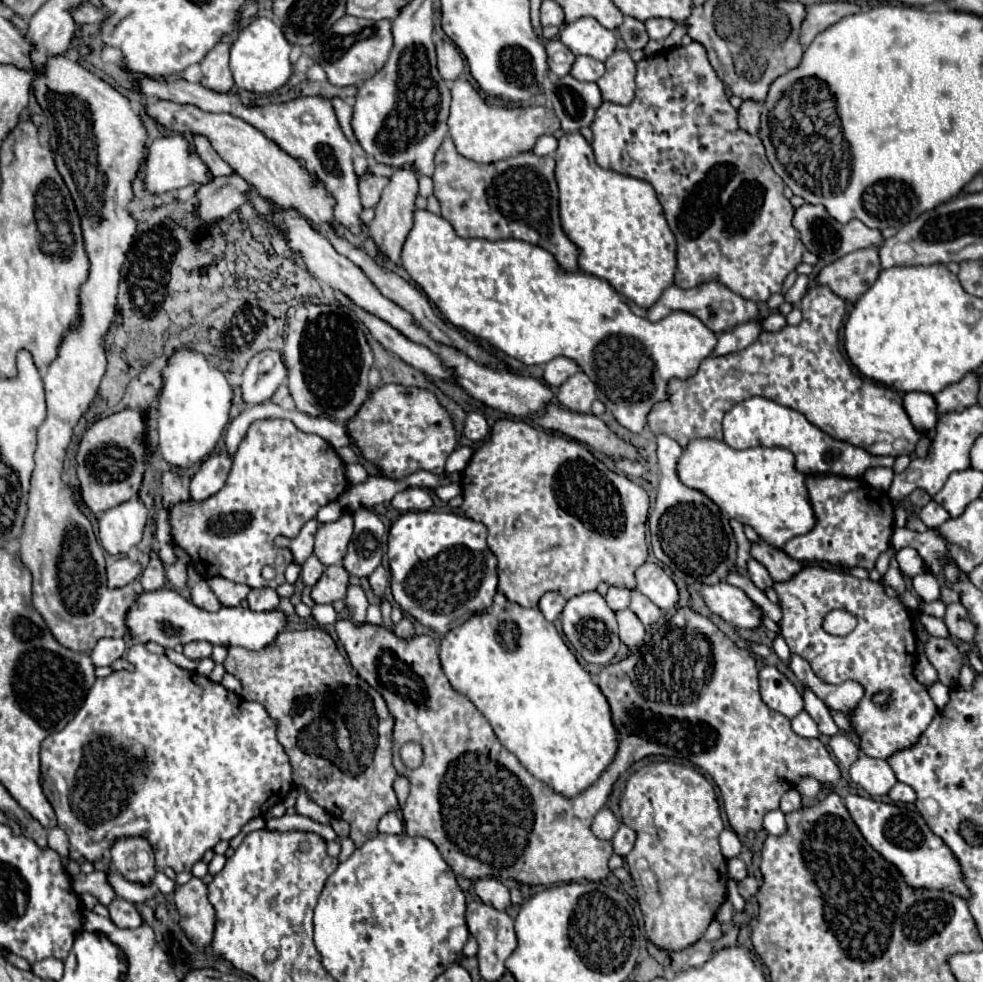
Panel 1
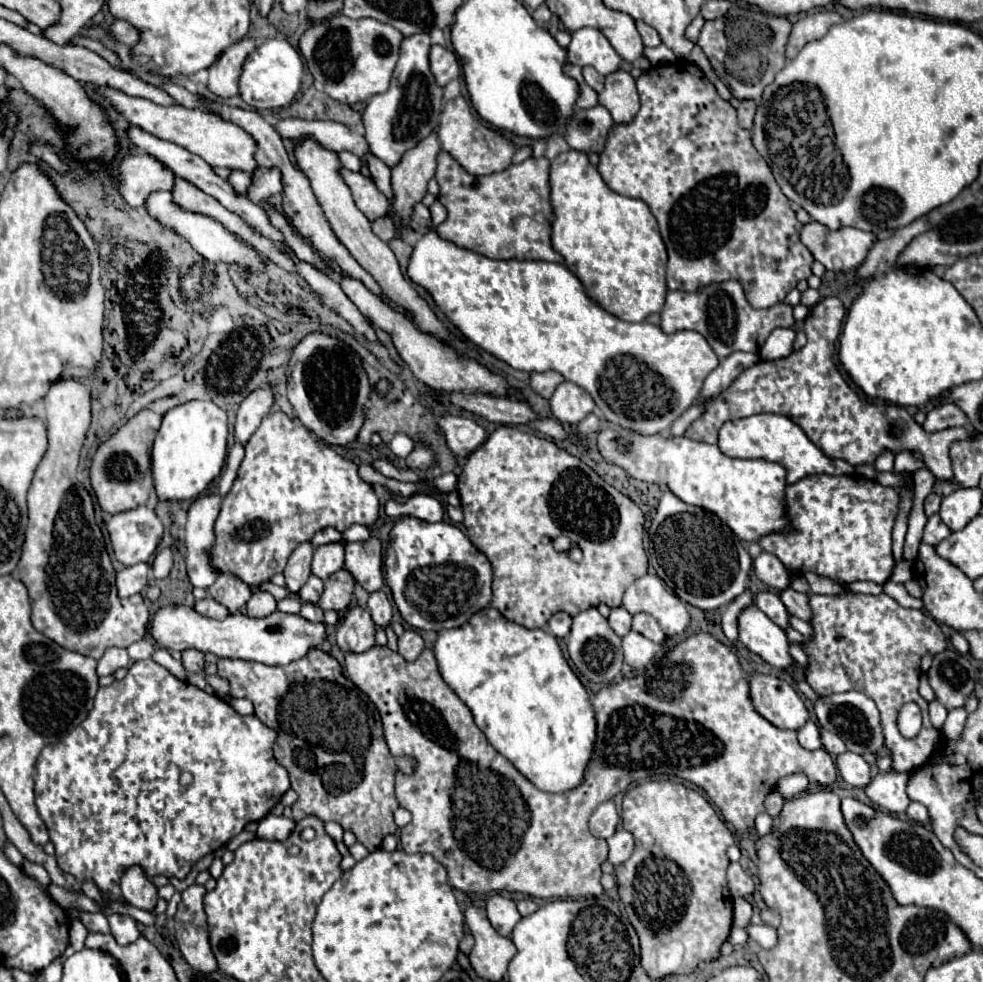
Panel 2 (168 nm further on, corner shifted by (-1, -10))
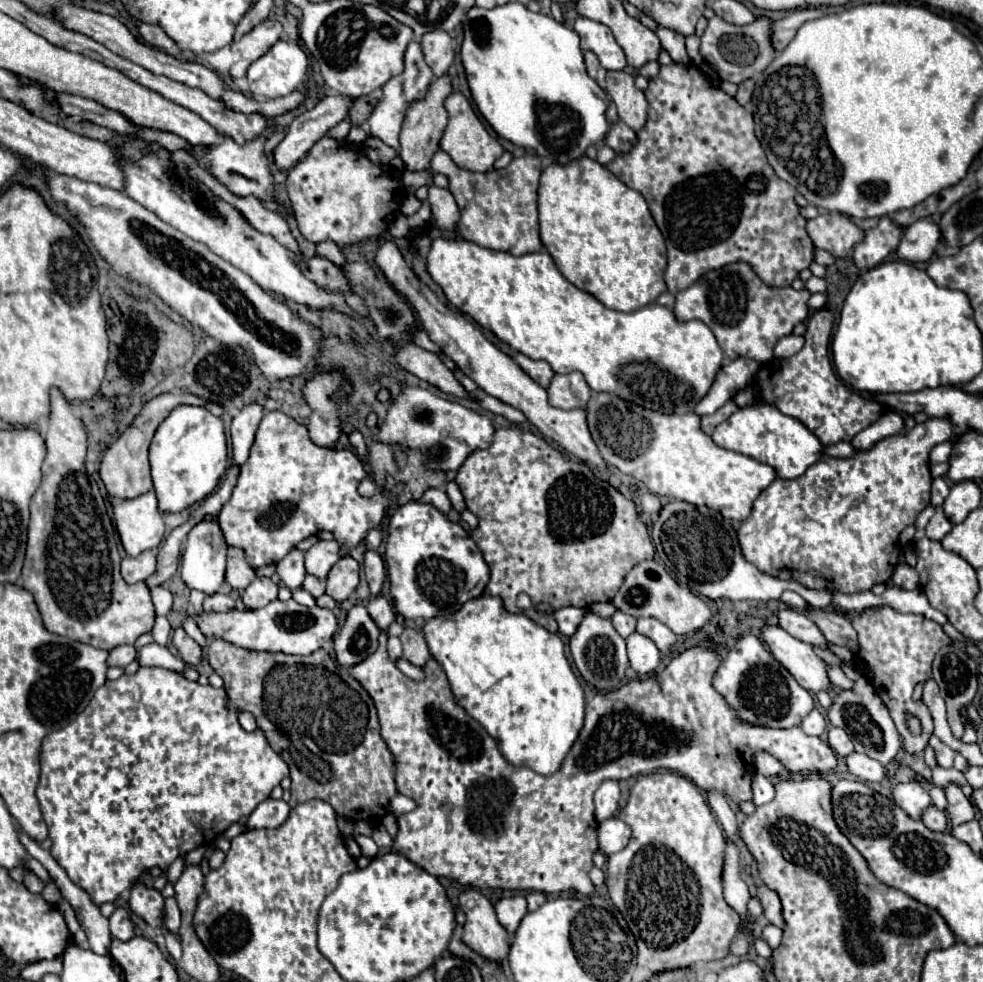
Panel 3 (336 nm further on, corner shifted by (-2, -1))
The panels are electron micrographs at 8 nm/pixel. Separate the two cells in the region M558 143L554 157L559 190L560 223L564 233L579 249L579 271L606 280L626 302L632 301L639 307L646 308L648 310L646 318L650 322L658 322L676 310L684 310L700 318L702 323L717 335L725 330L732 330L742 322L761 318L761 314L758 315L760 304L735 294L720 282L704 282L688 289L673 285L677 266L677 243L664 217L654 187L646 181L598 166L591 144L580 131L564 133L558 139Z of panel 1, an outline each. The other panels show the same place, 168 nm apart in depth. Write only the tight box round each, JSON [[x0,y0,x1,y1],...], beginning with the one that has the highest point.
[[554,131,677,308],[646,281,761,335]]

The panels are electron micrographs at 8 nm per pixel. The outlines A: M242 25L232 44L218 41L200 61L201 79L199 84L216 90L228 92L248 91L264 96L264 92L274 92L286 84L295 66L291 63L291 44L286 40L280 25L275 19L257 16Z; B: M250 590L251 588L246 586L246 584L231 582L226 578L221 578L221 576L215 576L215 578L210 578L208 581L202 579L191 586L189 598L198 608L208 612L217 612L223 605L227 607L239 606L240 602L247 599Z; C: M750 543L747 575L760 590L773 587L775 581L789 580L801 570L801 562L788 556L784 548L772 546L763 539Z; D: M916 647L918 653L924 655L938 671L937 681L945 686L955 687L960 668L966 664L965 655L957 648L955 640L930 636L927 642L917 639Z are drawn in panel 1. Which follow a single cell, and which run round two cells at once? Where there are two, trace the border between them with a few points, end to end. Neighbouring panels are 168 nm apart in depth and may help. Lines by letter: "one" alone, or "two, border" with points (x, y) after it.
A: two, border (231, 44), (228, 52), (228, 69), (236, 89)
B: two, border (207, 581), (207, 584), (222, 605)
C: two, border (750, 557), (759, 561), (774, 581)
D: one

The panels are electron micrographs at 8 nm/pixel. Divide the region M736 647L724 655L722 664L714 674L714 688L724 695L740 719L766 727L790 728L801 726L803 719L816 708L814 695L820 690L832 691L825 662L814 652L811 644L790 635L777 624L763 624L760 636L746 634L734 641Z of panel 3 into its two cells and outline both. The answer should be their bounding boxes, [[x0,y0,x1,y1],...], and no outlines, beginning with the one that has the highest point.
[[760,624,832,695],[714,634,816,728]]

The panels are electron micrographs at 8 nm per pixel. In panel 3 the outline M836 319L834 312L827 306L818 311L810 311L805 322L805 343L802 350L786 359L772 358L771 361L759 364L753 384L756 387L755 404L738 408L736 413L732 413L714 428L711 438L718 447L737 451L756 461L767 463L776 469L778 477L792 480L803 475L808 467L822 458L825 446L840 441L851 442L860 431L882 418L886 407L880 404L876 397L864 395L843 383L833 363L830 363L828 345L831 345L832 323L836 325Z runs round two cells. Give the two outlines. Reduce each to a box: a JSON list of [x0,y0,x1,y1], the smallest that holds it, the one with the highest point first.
[[754,307,886,446],[711,404,825,480]]

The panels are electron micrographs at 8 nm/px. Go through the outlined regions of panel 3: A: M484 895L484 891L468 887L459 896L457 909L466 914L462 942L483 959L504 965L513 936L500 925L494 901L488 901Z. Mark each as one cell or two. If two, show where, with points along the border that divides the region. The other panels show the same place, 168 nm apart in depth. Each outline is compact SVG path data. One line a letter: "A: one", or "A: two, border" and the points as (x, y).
A: one

